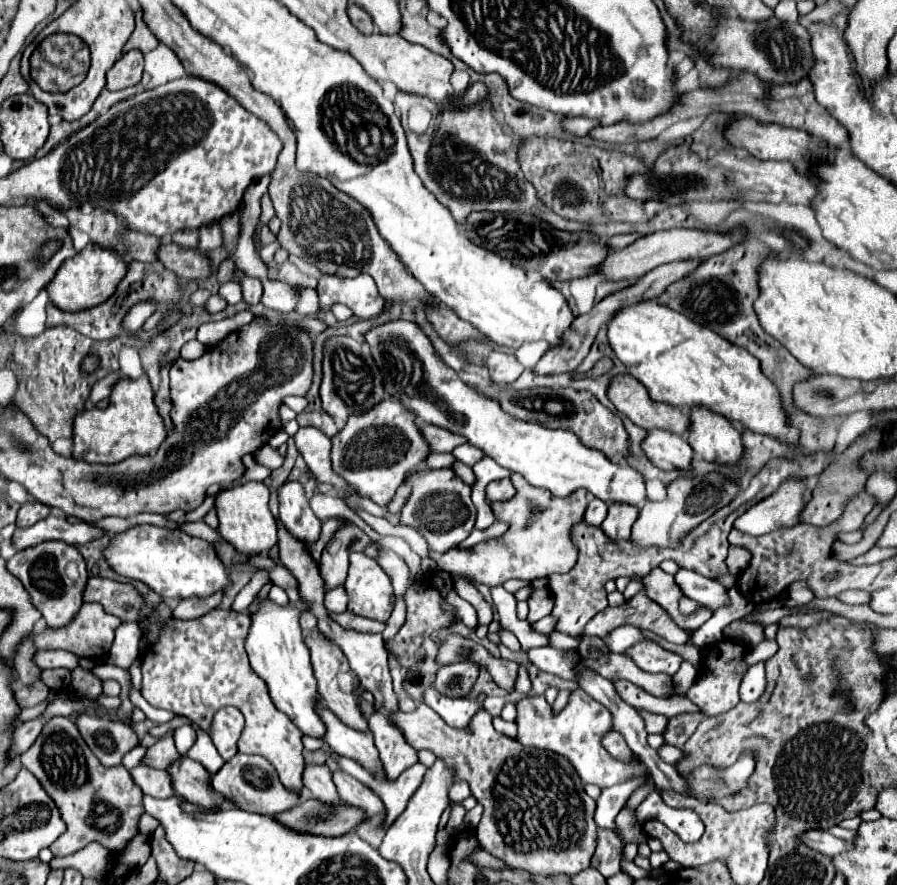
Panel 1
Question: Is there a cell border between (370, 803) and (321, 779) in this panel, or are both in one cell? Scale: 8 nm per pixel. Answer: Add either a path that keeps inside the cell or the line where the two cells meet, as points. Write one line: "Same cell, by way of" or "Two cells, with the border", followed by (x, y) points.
Two cells, with the border (332, 773), (333, 783), (334, 786), (337, 788), (337, 793), (341, 801)

